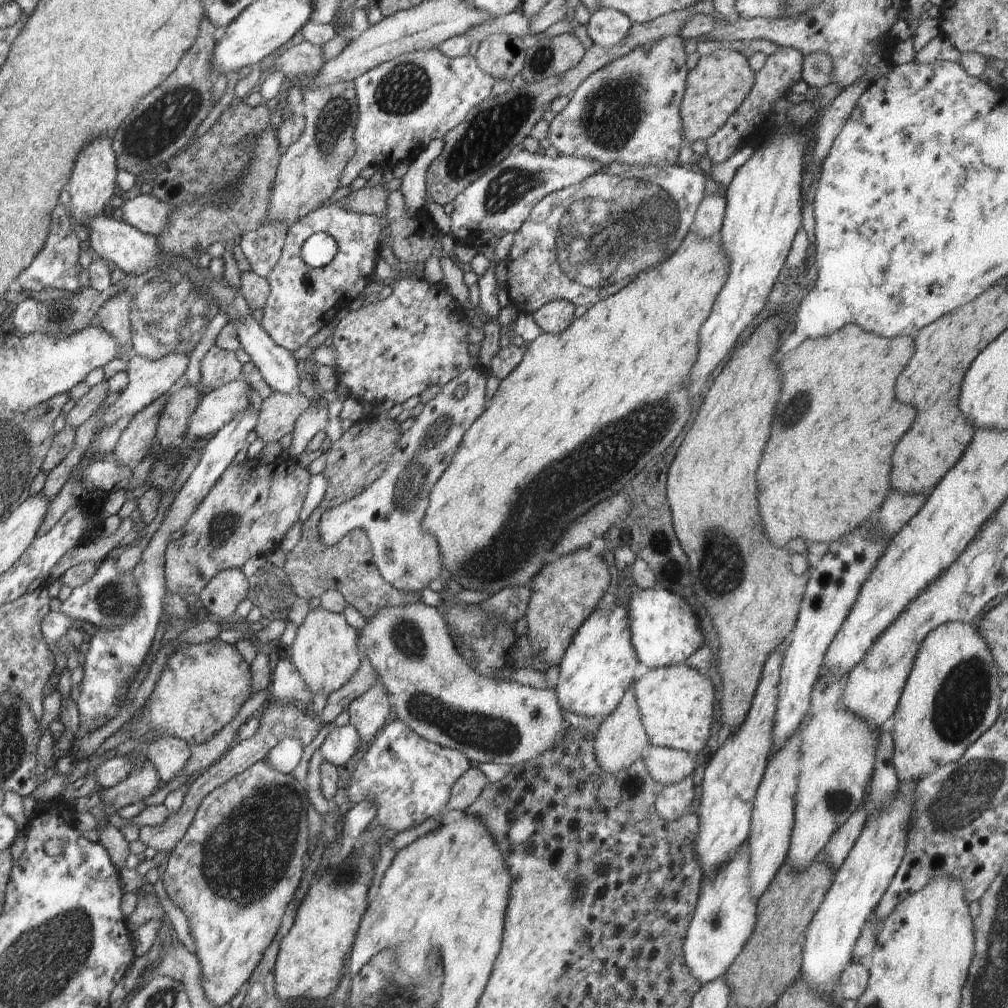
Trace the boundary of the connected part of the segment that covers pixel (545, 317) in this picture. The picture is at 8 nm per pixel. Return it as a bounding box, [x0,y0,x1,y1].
[533,299,575,334]

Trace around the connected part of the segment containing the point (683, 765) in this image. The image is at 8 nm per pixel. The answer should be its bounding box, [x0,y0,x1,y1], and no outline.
[642,744,695,786]

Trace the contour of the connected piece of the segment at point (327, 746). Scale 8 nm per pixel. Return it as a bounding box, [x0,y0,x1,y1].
[319,725,361,766]

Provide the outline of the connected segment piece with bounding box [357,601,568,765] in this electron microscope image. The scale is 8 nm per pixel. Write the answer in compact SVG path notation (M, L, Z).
M418 601L406 606L380 609L366 620L366 625L357 630L357 651L361 658L370 660L387 692L396 697L397 718L418 736L459 750L468 760L478 764L496 762L515 765L553 749L561 741L568 723L562 716L556 691L479 675L458 653L438 607Z

